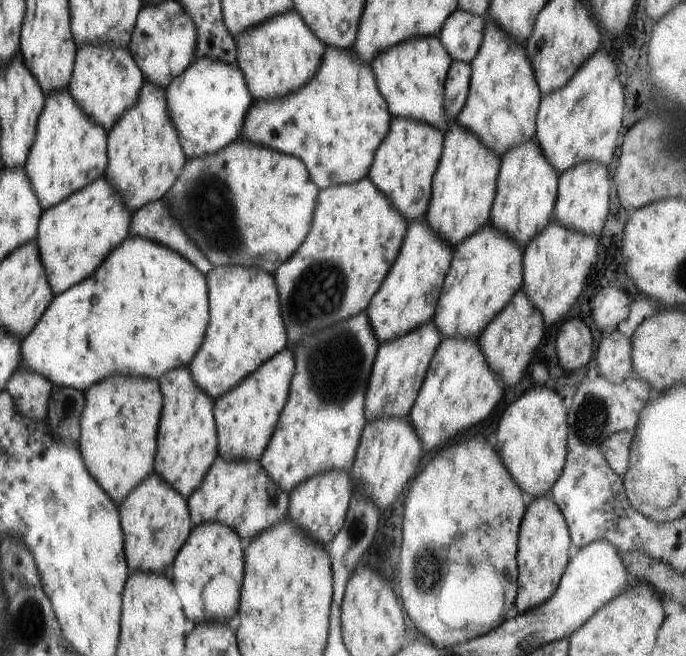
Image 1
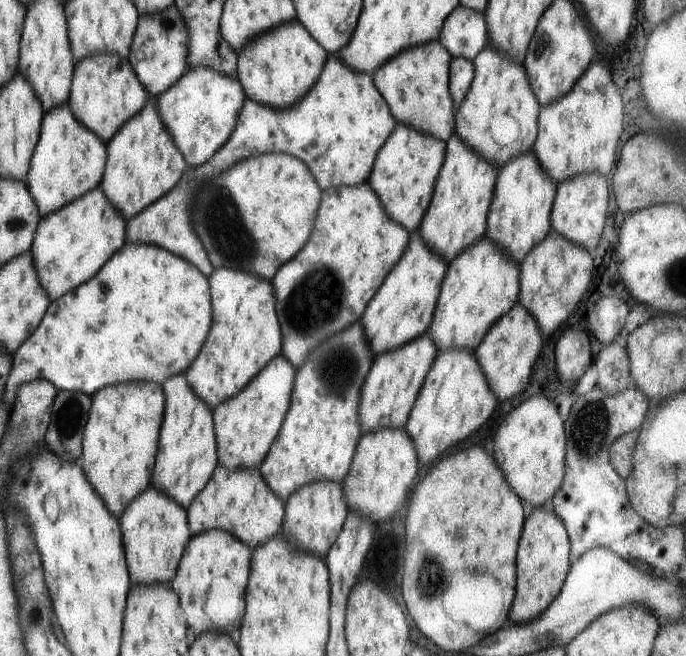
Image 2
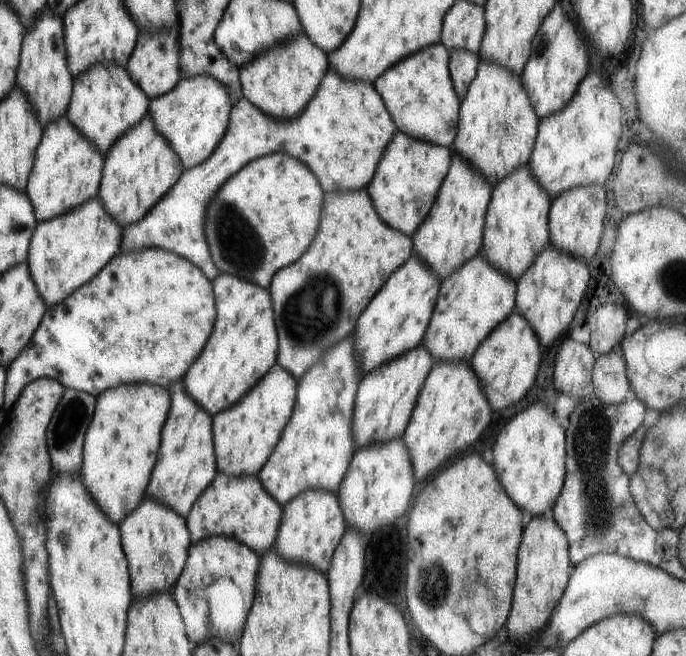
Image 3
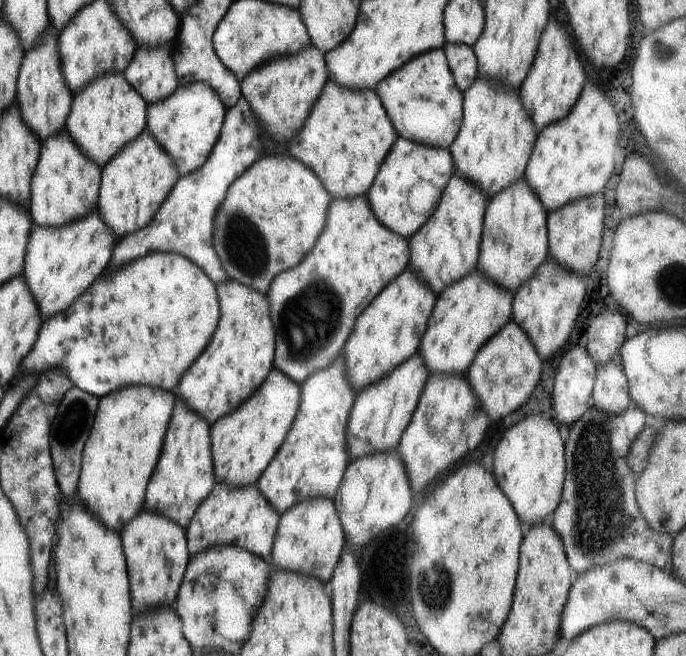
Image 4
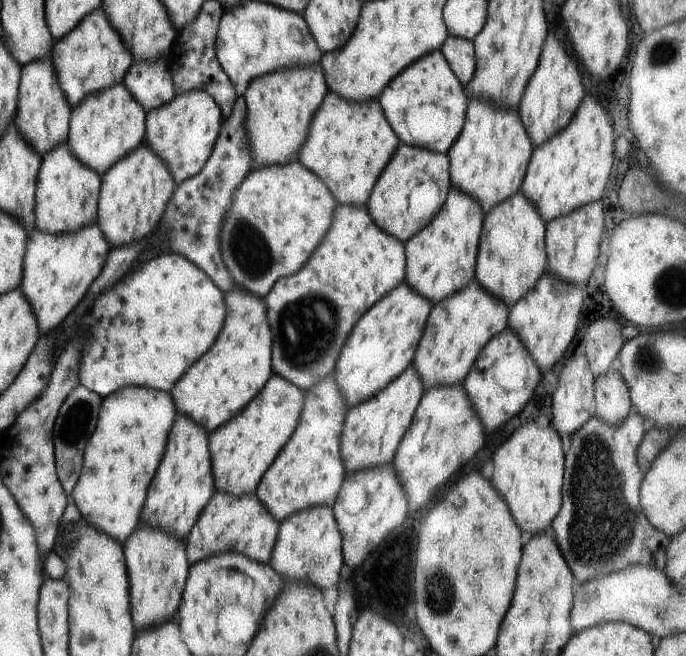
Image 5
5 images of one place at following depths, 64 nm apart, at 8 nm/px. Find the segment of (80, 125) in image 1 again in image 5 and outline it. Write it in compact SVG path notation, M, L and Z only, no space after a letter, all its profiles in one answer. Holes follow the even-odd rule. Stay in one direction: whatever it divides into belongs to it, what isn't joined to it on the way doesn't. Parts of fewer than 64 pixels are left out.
M61 143L45 153L40 160L34 190L34 228L52 235L62 235L81 230L96 222L100 176L88 166L82 165L71 153L68 144Z

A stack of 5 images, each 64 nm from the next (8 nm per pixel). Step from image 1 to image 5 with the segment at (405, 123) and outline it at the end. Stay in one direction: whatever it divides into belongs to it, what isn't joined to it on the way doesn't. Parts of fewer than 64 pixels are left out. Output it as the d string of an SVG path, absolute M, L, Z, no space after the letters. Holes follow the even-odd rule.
M400 142L377 177L365 205L379 229L393 234L393 237L404 243L437 214L449 189L449 159L446 153L407 146ZM409 206L419 210L409 212Z

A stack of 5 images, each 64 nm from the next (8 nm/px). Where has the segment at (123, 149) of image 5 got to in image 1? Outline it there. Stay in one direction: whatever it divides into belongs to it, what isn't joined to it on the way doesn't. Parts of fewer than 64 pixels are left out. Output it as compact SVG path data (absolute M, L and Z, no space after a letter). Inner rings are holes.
M81 45L76 49L67 90L81 112L94 125L108 132L121 115L137 102L143 81L141 71L126 47Z

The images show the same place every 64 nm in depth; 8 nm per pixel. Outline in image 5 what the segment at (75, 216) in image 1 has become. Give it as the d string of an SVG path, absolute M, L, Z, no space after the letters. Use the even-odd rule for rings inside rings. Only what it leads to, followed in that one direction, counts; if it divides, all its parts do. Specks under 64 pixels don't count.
M97 222L62 235L52 235L35 228L28 234L19 287L36 318L40 337L53 331L55 326L64 321L63 318L83 298L85 290L97 278L104 265L111 246L102 237L100 228L96 224Z

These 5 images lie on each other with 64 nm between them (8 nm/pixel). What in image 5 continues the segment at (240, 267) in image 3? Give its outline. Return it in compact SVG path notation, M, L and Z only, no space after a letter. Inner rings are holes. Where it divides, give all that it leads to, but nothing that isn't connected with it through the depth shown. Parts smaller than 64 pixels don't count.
M298 160L250 170L233 191L231 204L221 225L220 253L231 278L250 293L264 297L281 276L297 272L327 232L337 202L325 183Z

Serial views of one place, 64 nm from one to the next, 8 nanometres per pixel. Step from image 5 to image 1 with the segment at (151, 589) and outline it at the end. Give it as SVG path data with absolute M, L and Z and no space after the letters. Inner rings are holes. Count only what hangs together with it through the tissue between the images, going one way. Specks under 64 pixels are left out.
M154 472L145 477L125 497L119 506L119 520L123 530L123 546L129 574L131 572L165 572L176 557L192 529L188 506L176 490L173 490Z

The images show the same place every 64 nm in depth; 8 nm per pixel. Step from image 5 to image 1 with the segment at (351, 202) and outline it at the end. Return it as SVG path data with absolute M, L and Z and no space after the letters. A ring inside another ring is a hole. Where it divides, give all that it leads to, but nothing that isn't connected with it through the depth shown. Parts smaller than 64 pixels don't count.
M325 47L320 64L319 70L303 88L295 89L281 98L253 99L234 140L245 139L254 145L296 156L318 188L326 189L329 184L346 185L367 176L373 152L387 134L391 116L387 112L385 99L377 92L371 68L357 62L351 49ZM156 200L134 210L131 213L128 234L165 244L195 266L201 274L208 273L213 268L194 242L189 240L180 227L180 222L177 222L163 201Z

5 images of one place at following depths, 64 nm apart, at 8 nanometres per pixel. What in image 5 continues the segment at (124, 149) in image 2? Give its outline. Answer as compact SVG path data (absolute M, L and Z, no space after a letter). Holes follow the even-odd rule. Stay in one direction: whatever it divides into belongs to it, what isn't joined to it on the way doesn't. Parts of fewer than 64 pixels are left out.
M143 143L102 174L96 225L109 246L117 248L128 245L153 233L175 187L165 163Z

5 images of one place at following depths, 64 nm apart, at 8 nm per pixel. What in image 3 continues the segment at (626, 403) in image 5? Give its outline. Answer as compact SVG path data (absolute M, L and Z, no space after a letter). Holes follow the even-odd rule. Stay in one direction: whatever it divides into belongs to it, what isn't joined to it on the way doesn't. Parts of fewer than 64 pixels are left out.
M617 347L595 358L591 381L589 394L602 403L616 405L626 399L630 386L624 358Z

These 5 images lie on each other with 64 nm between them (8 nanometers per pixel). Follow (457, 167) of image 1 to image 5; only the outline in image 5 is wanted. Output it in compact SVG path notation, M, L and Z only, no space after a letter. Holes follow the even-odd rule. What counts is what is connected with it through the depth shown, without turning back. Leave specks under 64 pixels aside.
M450 186L445 202L421 230L404 242L404 283L431 306L474 280L475 259L484 214L465 193Z

